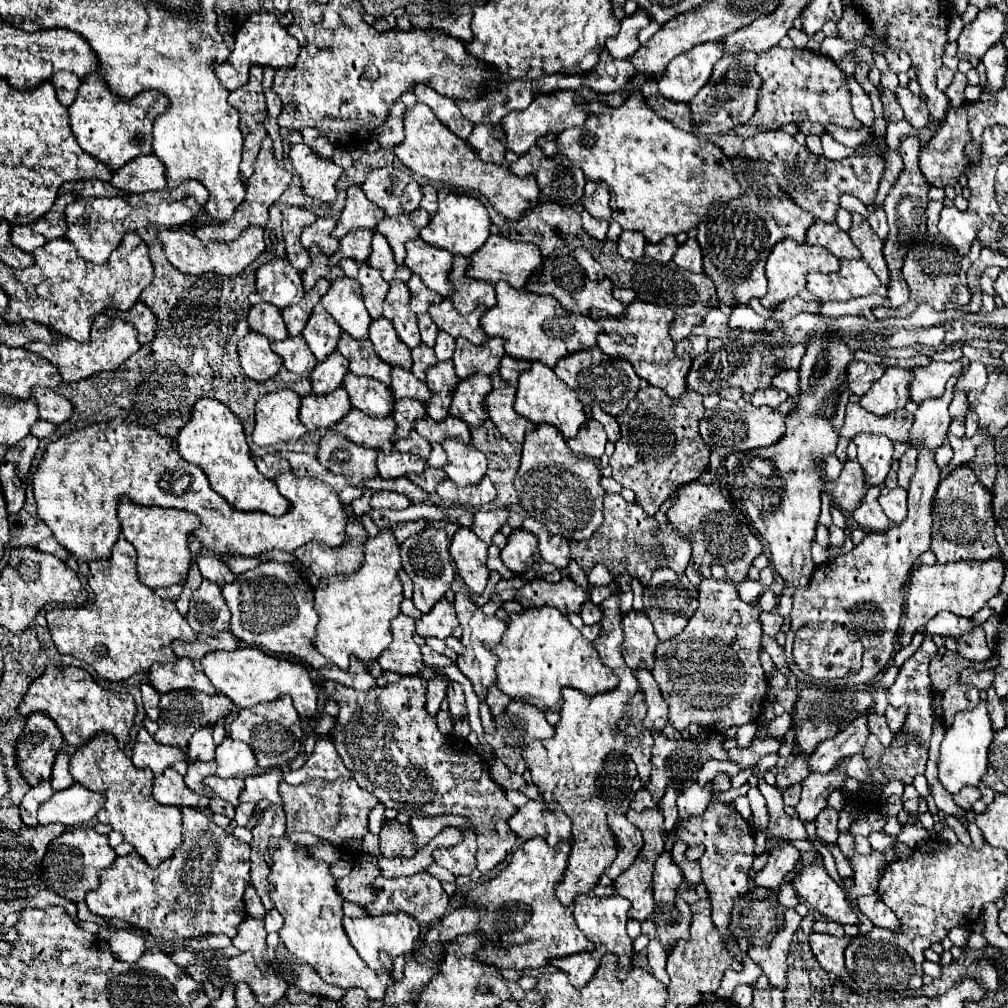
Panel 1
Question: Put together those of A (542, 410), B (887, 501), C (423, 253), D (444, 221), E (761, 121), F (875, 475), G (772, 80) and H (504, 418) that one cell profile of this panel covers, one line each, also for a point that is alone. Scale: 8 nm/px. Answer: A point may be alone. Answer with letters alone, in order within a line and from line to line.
A
B
C
D
E G
F
H

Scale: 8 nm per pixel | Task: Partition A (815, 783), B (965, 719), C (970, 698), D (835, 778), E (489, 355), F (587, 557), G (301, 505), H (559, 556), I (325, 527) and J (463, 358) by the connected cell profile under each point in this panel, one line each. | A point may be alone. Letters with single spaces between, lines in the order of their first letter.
A D
B
C
E J
F
G I
H

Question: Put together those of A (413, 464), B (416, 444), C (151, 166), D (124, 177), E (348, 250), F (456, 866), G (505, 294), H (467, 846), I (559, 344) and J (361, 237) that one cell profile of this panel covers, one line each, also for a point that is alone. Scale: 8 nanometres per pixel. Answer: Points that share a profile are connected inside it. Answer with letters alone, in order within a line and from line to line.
A
B
C D
E J
F H
G I

